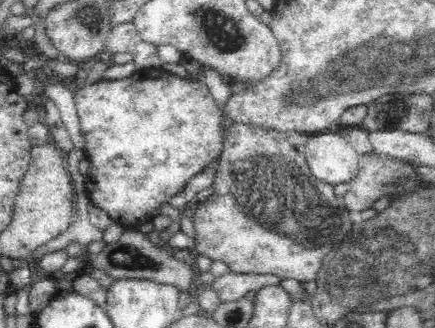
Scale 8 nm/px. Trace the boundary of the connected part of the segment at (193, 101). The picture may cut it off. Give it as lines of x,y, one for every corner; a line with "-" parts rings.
144,69
140,80
136,80
136,82
132,82
132,84
129,85
125,85
124,79
104,80
96,82
96,84
88,84
88,86
84,86
84,88
80,88
80,90
76,91
73,99
75,107
77,108
82,134
84,134
84,141
86,141
83,151
84,156
91,162
91,167
86,175
85,182
89,202
98,208
104,209
104,212
110,216
113,222
121,224
125,229
149,228
150,220
160,206
166,206
172,196
176,196
176,194
186,188
186,184
188,184
192,176
196,176
198,172
202,172
208,164
211,164
210,162
212,162
212,160
220,158
221,150
227,137
224,135
224,130
226,129
220,128
222,116
226,117
225,106
223,106
224,109
218,106
210,94
210,90
206,87
206,83
203,81
194,82
190,78
180,78
163,69

